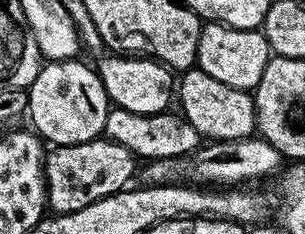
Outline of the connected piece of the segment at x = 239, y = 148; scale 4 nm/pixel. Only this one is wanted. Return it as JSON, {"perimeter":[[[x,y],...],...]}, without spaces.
{"perimeter":[[[262,138],[246,140],[218,140],[205,143],[188,156],[175,156],[161,160],[149,160],[139,169],[138,176],[145,185],[170,184],[173,182],[204,181],[208,186],[240,186],[243,180],[260,180],[271,172],[279,173],[282,168],[282,157],[270,142]]]}

